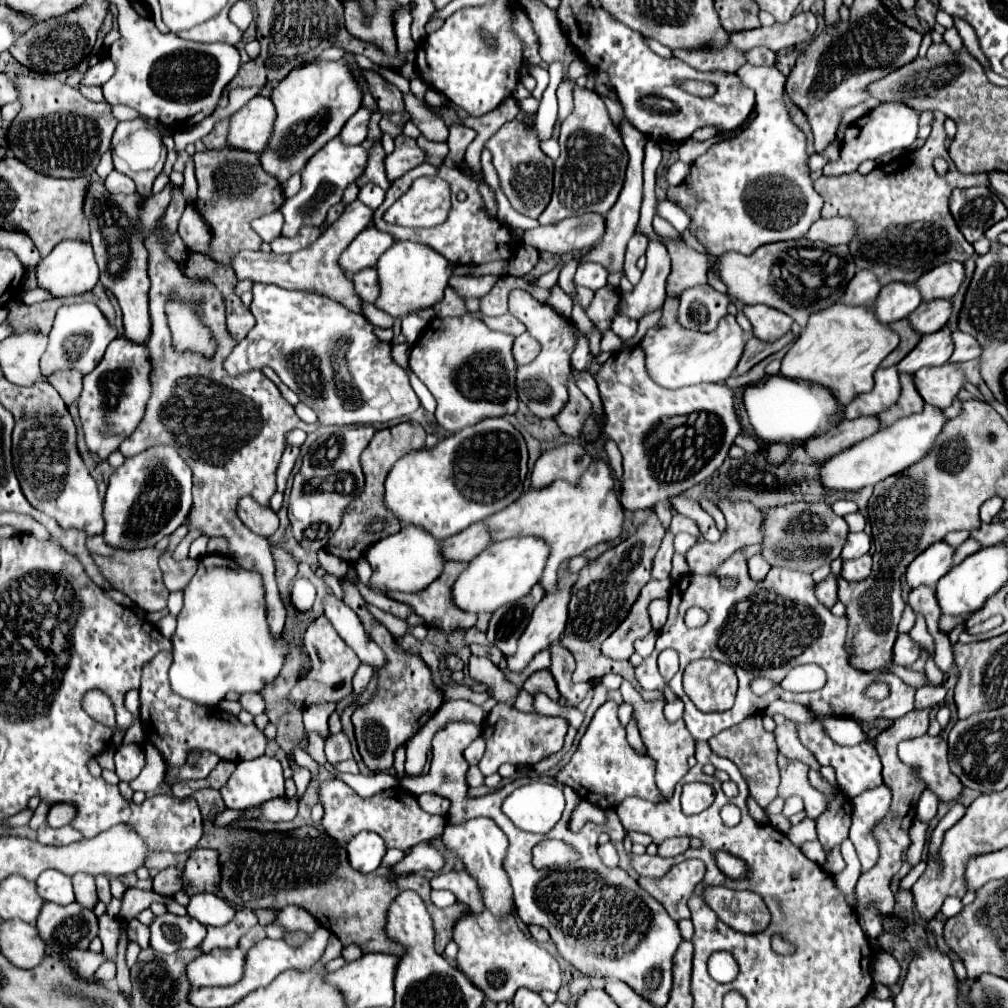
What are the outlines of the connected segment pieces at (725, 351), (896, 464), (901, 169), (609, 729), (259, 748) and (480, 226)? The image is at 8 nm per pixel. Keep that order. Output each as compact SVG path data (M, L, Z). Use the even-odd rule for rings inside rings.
M668 300L664 304L664 314L658 326L646 332L640 346L646 354L646 368L656 384L662 388L682 388L700 382L724 382L736 368L744 352L744 332L734 316L724 316L718 328L710 334L686 330L676 322L678 300Z
M924 404L922 412L900 418L892 426L880 428L874 436L826 460L822 466L822 484L828 488L828 492L838 492L838 490L856 492L864 486L870 486L870 484L874 486L888 476L904 472L906 468L914 466L934 448L934 442L940 436L946 422L948 422L948 416L944 414L944 410L932 404Z
M936 112L932 134L928 136L924 148L914 150L914 152L904 152L898 160L894 160L890 164L880 164L866 176L862 176L858 172L852 172L852 174L844 174L844 176L820 176L814 182L814 188L824 198L824 206L822 206L822 212L820 212L822 218L848 216L848 218L856 220L858 240L854 240L854 244L850 244L850 252L854 252L854 260L856 260L858 268L876 268L874 272L878 274L878 280L882 284L890 284L890 282L896 282L896 280L916 282L922 274L936 268L938 264L944 264L944 262L950 262L950 260L962 260L964 262L974 254L972 244L966 242L966 238L962 236L962 232L958 230L958 226L956 226L956 222L950 214L948 200L950 200L950 194L952 194L954 188L986 186L988 176L986 174L962 174L952 164L952 160L948 160L950 154L948 154L948 136L946 136L946 130L944 130L944 122L946 122L946 116L942 116L942 112ZM936 156L942 156L942 158L948 160L948 164L950 164L948 174L938 176L934 172L932 160Z
M614 700L604 702L596 710L588 730L578 744L578 750L574 752L572 760L556 774L556 780L570 786L582 800L588 800L604 810L616 808L628 796L638 796L654 804L666 802L654 782L652 756L640 754L628 744L626 730L618 720L618 704Z
M172 652L156 654L142 668L142 686L140 686L140 722L144 736L152 742L168 768L182 768L186 762L186 752L194 748L210 750L222 760L242 762L254 760L264 754L266 736L252 724L244 726L234 716L234 720L220 708L204 708L176 696L168 686L168 668L172 664Z
M420 164L418 168L406 172L406 176L398 178L396 182L392 182L390 190L386 192L386 200L382 202L382 206L376 209L374 214L374 224L384 230L390 232L394 236L394 240L414 240L414 242L424 242L430 248L434 248L436 252L440 252L442 256L446 256L452 264L464 264L464 266L480 266L480 264L488 264L488 262L508 262L514 254L514 250L518 248L518 244L512 240L512 232L508 226L502 226L494 216L488 214L486 204L480 196L478 190L478 182L474 182L472 178L468 178L466 174L462 174L460 168L450 168L446 164L442 164L440 168L434 168L430 164ZM420 174L438 174L442 180L446 180L450 184L450 192L452 192L452 210L450 216L446 218L444 224L434 226L434 228L402 228L396 224L388 224L384 220L384 212L402 196L410 190L412 182L416 178L420 178ZM460 194L464 194L466 198L460 198Z

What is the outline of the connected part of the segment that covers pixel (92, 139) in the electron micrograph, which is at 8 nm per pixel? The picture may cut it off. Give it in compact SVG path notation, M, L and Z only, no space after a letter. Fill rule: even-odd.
M16 76L22 110L10 124L10 150L36 172L54 178L90 178L100 156L110 150L116 118L106 102L90 102L76 88L44 76Z

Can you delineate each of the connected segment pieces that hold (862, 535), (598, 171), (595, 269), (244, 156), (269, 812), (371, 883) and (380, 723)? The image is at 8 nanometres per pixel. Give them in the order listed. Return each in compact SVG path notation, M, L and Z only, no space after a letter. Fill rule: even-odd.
M850 532L842 550L842 560L858 558L870 550L870 536L866 532Z
M576 86L574 110L561 123L558 142L562 152L554 162L554 192L538 222L556 224L570 216L582 216L584 212L606 214L622 190L628 152L608 116L606 104L594 90Z
M584 262L578 266L574 282L588 286L590 290L596 292L598 288L602 288L608 282L608 270L602 268L598 262Z
M224 146L220 150L204 150L192 156L196 164L198 200L194 208L208 222L212 232L208 258L226 266L226 256L240 250L260 250L262 238L252 230L252 220L282 208L284 192L280 182L262 168L256 152Z
M274 798L266 804L260 806L260 812L266 820L272 822L282 822L282 820L292 820L296 816L296 808L298 808L298 800L290 800L290 798Z
M198 790L194 794L204 818L204 836L197 848L212 848L218 852L220 884L218 890L224 900L234 902L242 908L284 908L300 906L308 910L320 926L340 938L344 946L358 944L364 954L386 952L402 954L402 946L392 942L386 932L386 912L398 894L404 890L416 892L426 904L434 922L434 948L438 954L444 952L452 940L454 922L466 912L464 904L440 910L430 902L430 880L420 874L396 876L390 870L382 874L362 874L350 866L348 852L334 838L314 826L302 826L290 832L260 832L250 828L216 826L214 818L226 810L222 794L218 790Z
M342 582L342 588L344 588L344 602L358 614L366 634L382 648L386 656L386 664L374 668L378 674L376 692L372 694L368 704L356 708L356 712L352 714L352 724L354 724L356 742L364 764L374 772L388 770L394 764L394 750L404 742L408 742L436 714L436 710L444 702L444 694L432 682L432 672L422 662L422 658L406 650L400 650L396 640L390 636L390 632L370 616L358 588L344 582Z

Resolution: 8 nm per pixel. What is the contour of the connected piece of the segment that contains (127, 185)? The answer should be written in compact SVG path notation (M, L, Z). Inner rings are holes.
M112 172L106 180L104 180L104 184L106 184L106 190L108 192L136 192L136 186L134 186L134 182L128 178L128 176L124 176L124 174L120 174L120 172Z

